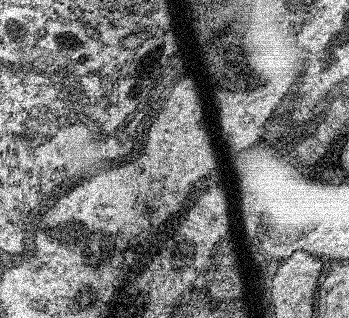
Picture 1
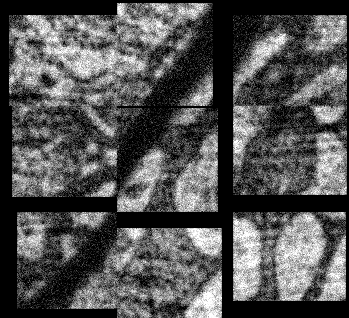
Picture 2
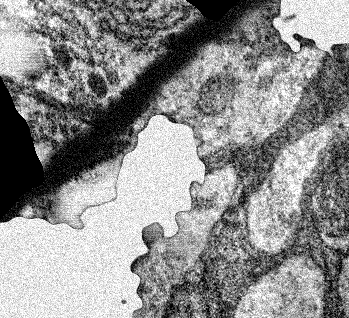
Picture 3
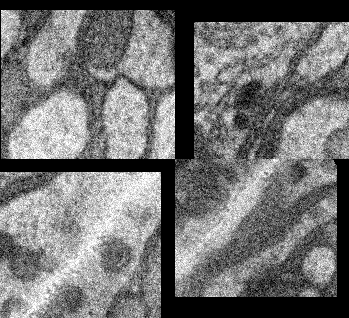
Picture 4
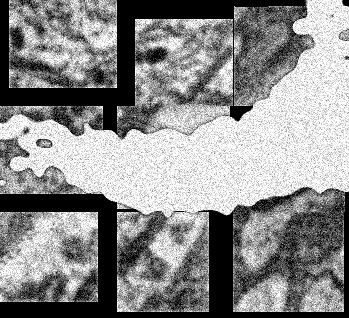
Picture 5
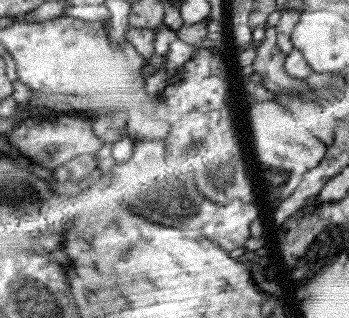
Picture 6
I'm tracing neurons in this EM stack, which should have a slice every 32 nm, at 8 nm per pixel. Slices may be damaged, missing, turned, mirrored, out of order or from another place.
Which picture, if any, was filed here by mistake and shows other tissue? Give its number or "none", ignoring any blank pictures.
6

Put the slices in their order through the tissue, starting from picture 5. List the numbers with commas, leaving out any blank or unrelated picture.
5, 2, 3, 4, 1

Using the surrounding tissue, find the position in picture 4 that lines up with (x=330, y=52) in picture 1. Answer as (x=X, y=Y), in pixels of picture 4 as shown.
(x=297, y=163)

